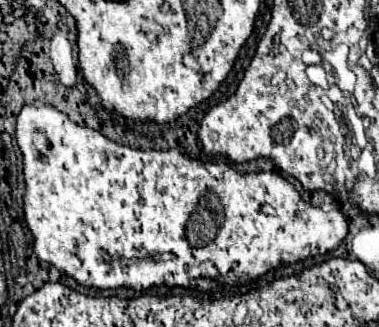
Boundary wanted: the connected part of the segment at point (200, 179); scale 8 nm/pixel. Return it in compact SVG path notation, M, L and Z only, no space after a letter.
M40 104L40 106L24 106L18 114L18 124L16 124L16 140L24 156L24 180L26 180L26 194L24 194L24 216L26 224L34 236L34 252L40 260L56 266L60 272L72 276L84 286L94 286L94 288L120 288L120 286L132 286L132 288L144 288L148 290L150 286L184 286L188 288L194 278L214 278L214 276L224 276L228 282L228 288L236 284L250 282L262 274L266 274L270 268L280 266L280 264L294 264L300 258L308 256L320 256L336 246L346 238L348 234L348 224L345 216L338 208L324 210L318 206L312 206L302 200L298 190L280 174L276 172L256 172L256 174L240 174L226 162L204 162L204 160L194 160L190 154L186 154L182 148L174 150L138 150L130 148L124 144L118 144L104 134L88 128L88 126L78 126L68 118L68 114L56 110L54 106Z

